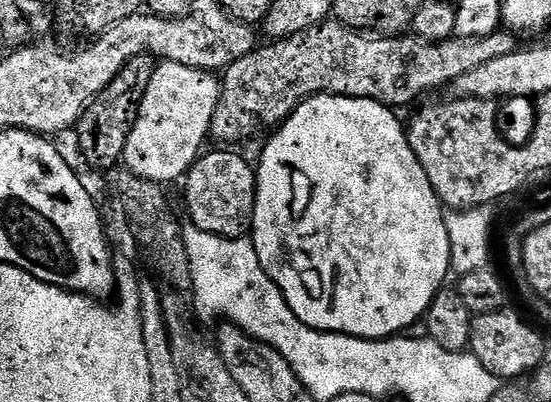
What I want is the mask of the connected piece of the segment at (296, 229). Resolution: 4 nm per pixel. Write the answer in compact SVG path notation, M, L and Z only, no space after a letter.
M335 94L310 96L273 131L277 132L261 150L260 164L255 165L257 198L250 239L258 250L258 262L262 262L262 270L266 270L278 290L282 290L293 314L306 326L320 332L340 332L344 336L357 336L359 340L386 340L401 335L406 326L415 320L425 319L428 307L445 287L444 279L452 268L446 209L434 186L430 186L430 178L426 178L426 170L422 170L422 162L418 162L410 146L405 125L402 120L400 124L396 116L399 115L393 109L367 98Z

